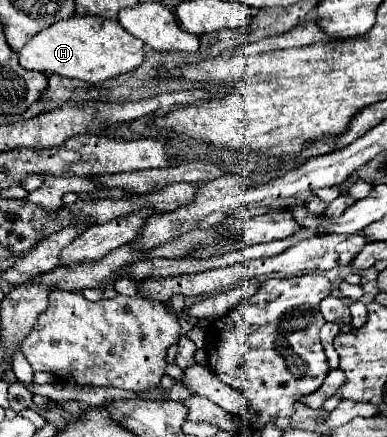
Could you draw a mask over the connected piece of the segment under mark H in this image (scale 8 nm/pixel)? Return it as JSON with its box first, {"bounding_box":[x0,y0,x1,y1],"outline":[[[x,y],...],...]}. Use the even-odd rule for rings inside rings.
{"bounding_box":[18,16,144,84],"outline":[[[74,16],[60,20],[40,34],[30,38],[18,52],[20,66],[38,70],[44,74],[60,74],[66,78],[78,78],[90,84],[114,78],[118,74],[136,70],[144,60],[144,42],[128,34],[118,20],[104,20],[96,16]]]}

